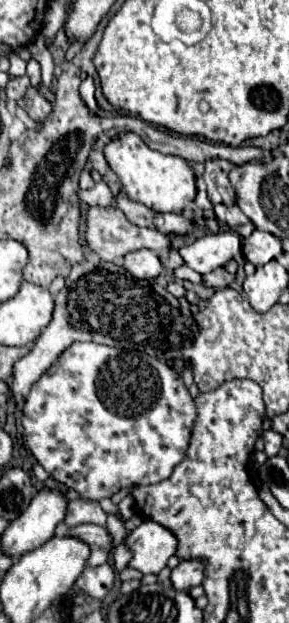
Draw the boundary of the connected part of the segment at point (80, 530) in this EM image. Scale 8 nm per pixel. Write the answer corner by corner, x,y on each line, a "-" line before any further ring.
81,524
71,528
71,536
79,536
79,540
87,542
91,546
91,556
87,560
89,566
99,566
109,562
111,550
113,550
113,536
107,532
105,526
97,524

